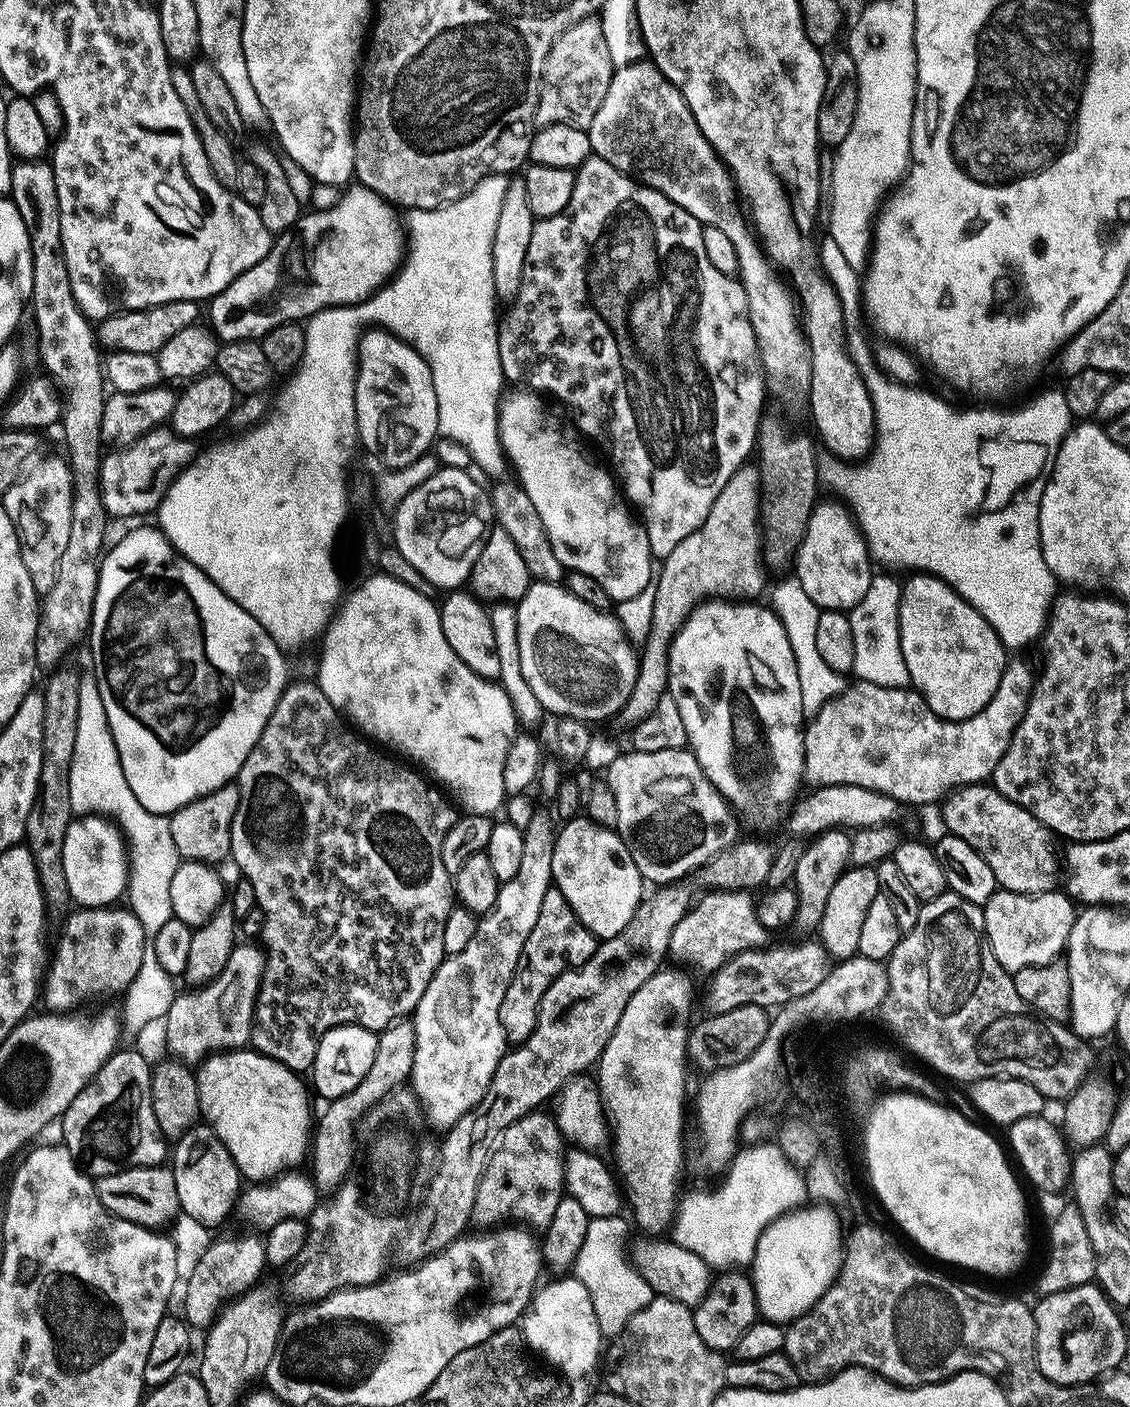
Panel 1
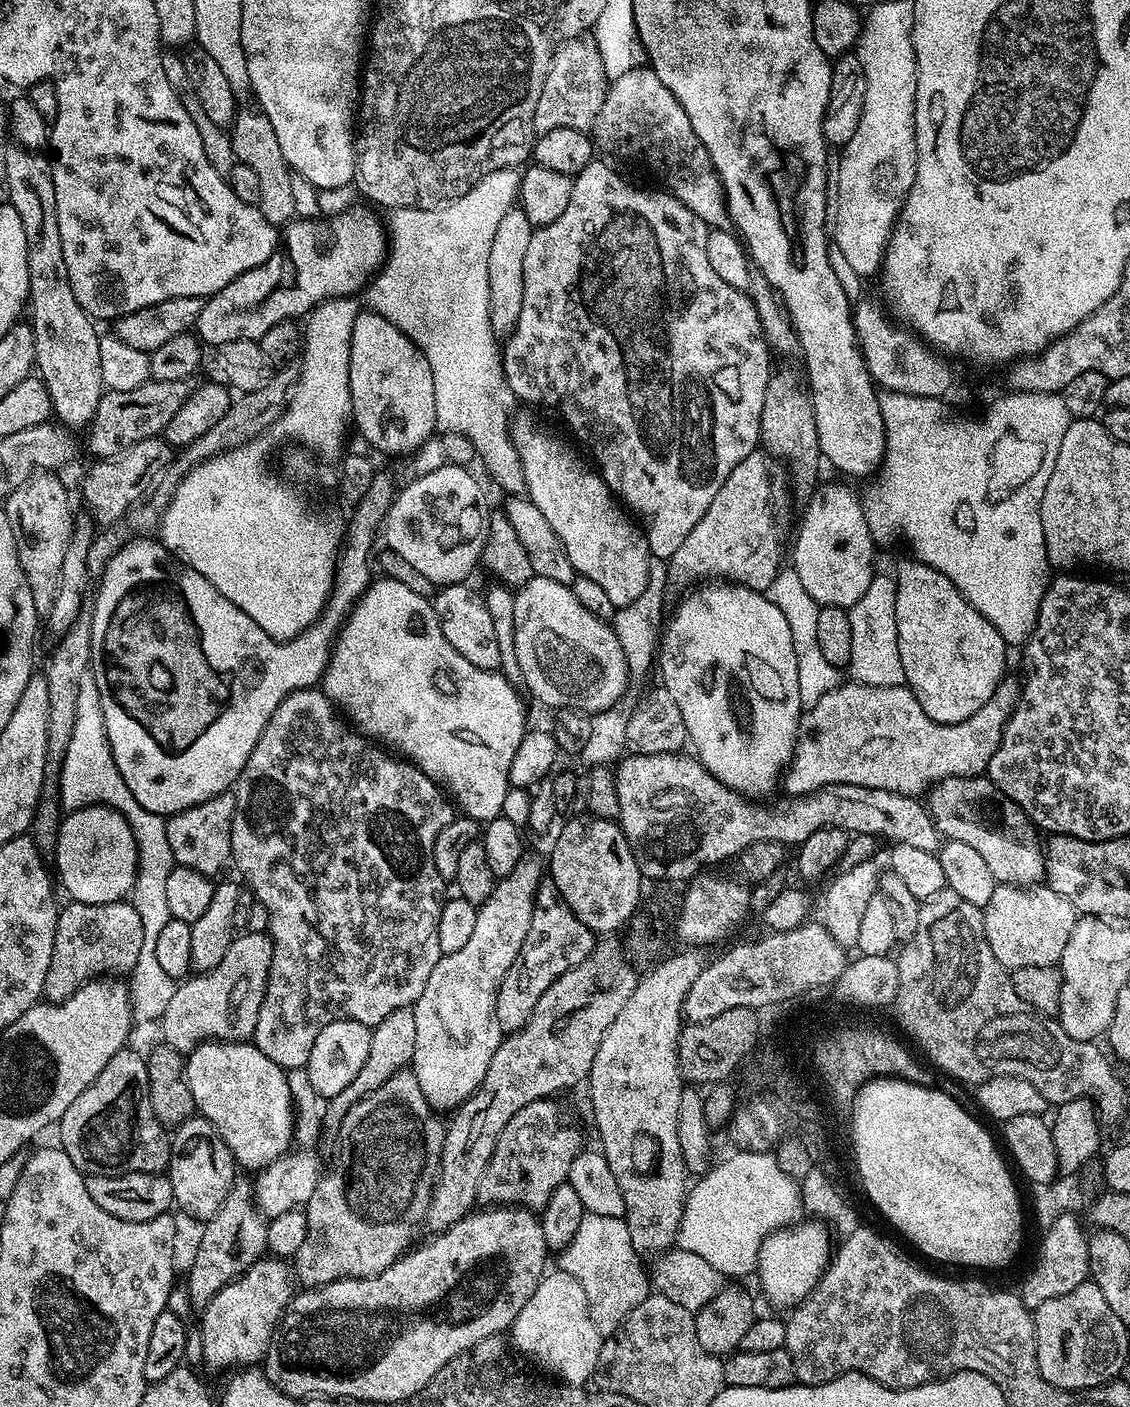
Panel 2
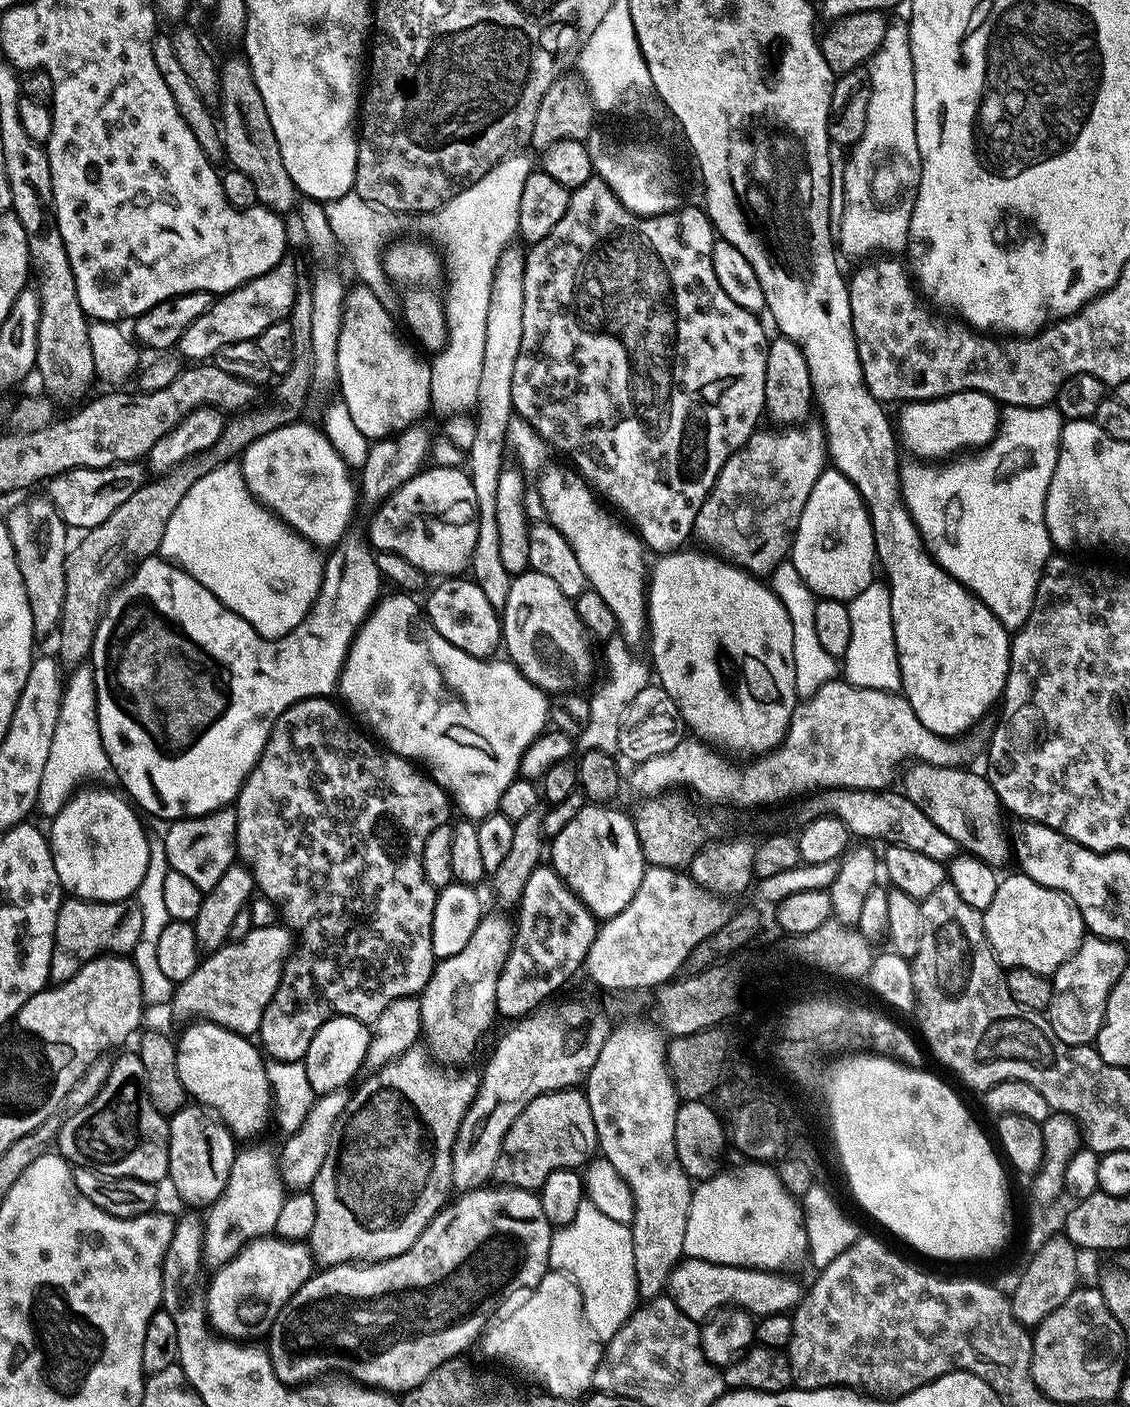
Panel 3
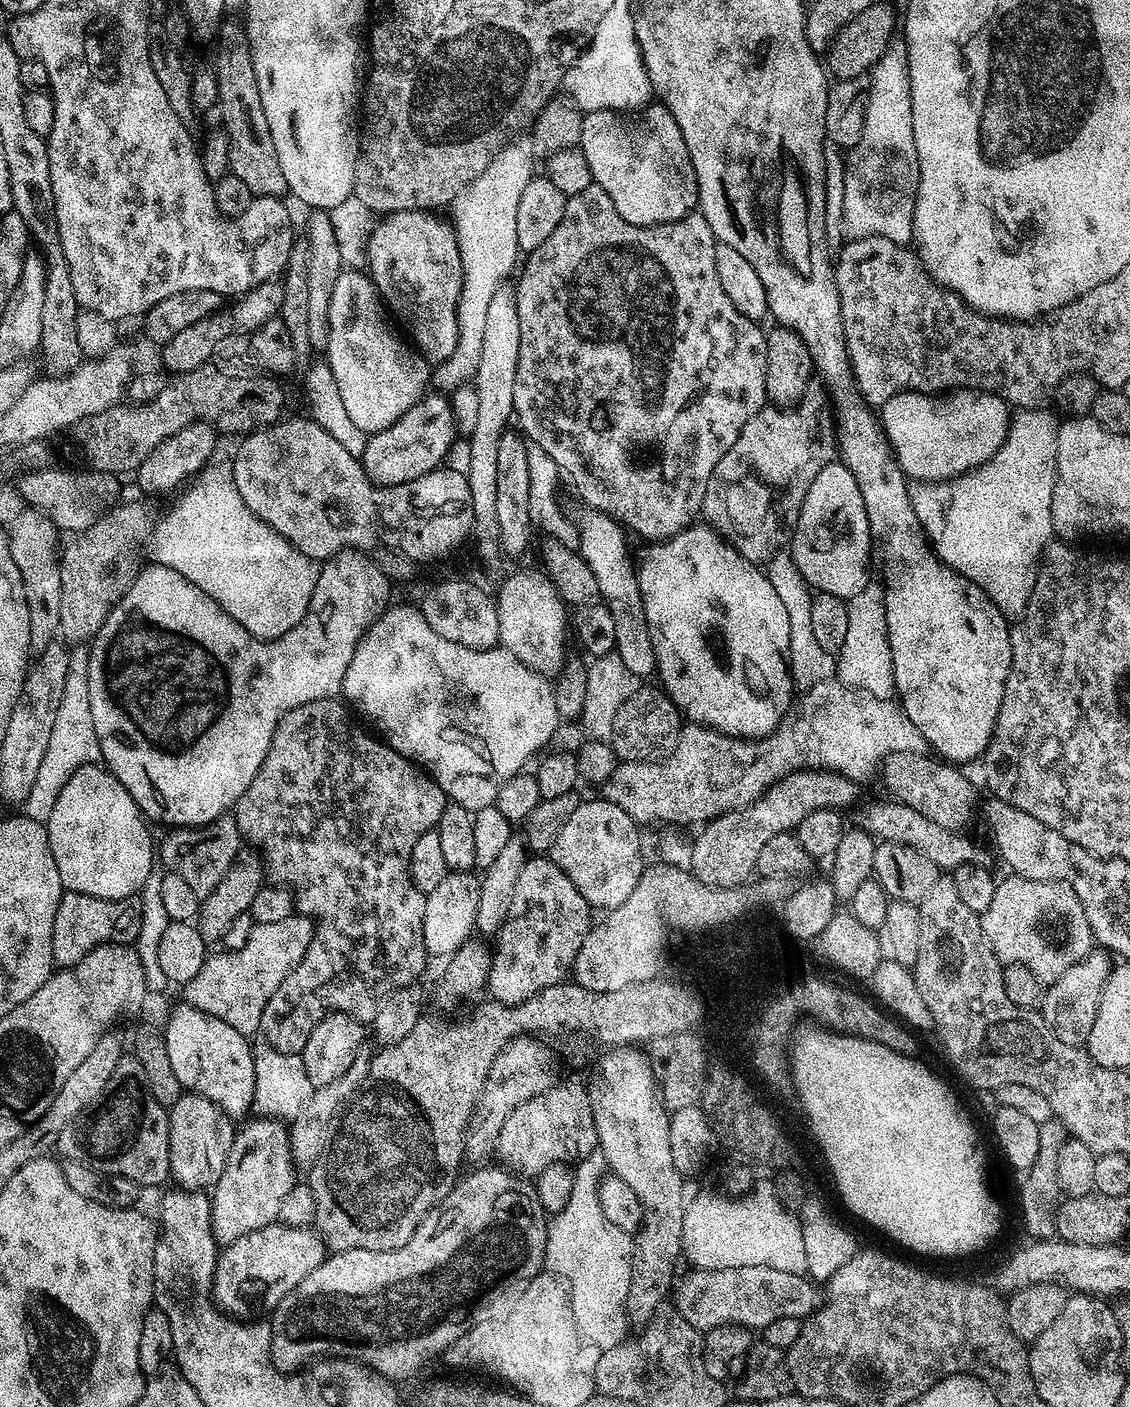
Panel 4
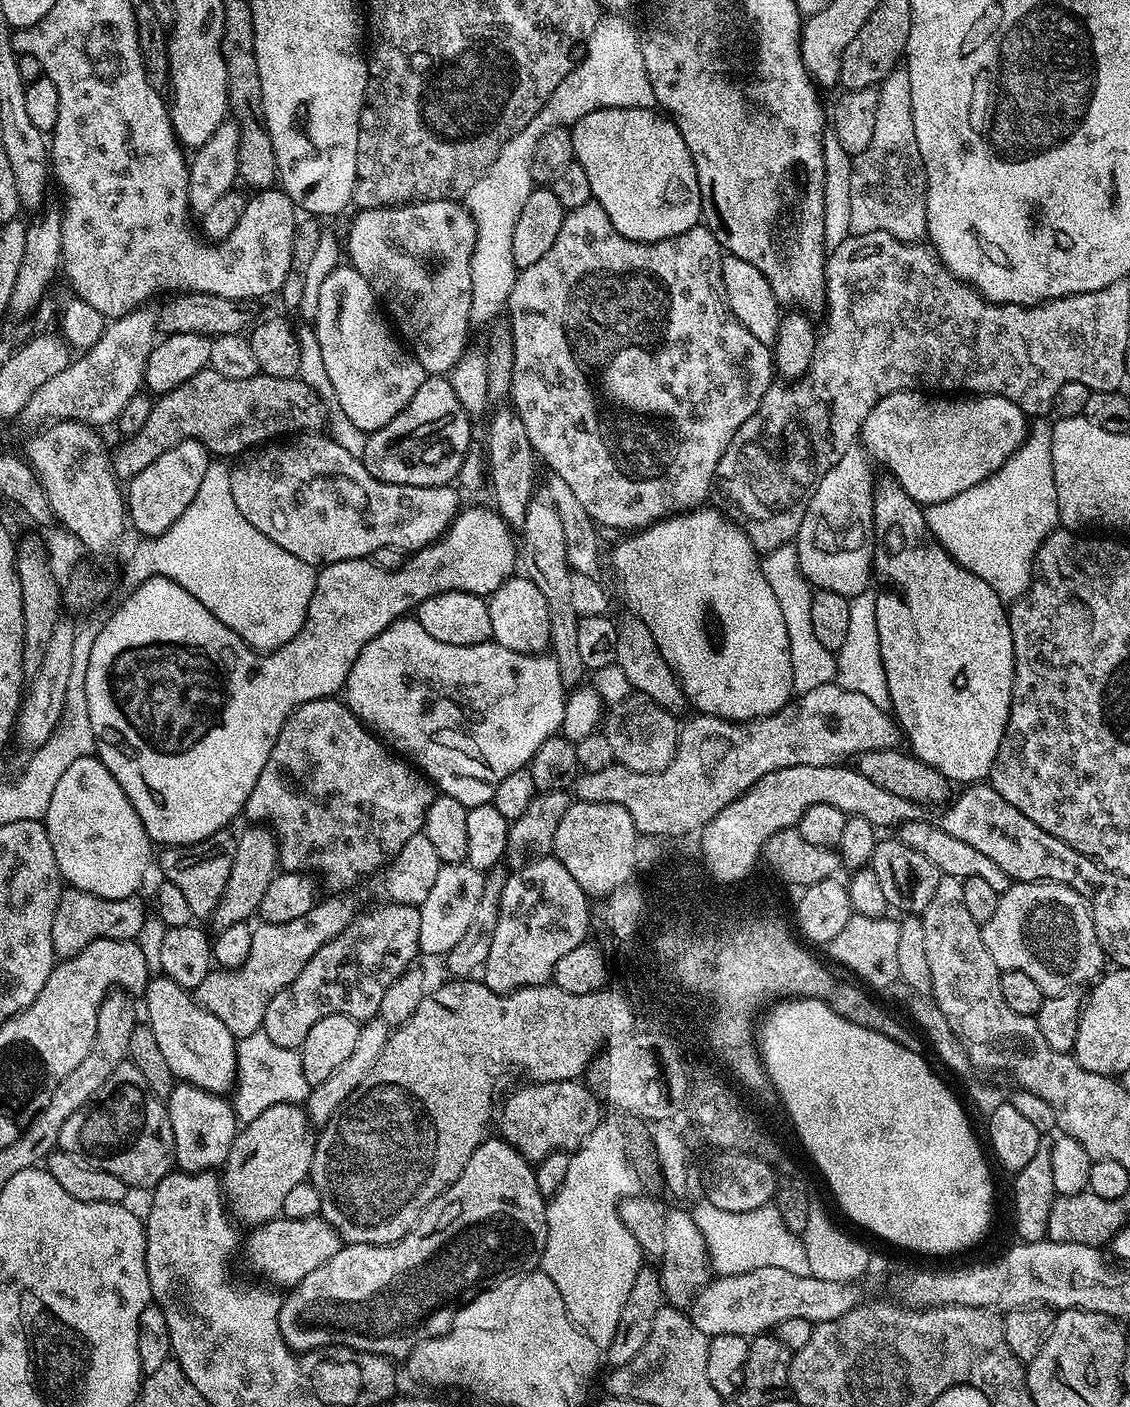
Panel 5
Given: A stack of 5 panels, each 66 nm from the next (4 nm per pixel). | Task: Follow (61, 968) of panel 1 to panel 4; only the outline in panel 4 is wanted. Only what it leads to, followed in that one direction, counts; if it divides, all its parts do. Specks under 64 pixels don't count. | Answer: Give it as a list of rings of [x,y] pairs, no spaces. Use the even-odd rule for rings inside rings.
[[[65,891],[60,900],[58,914],[54,914],[54,930],[52,931],[52,958],[57,965],[71,966],[86,958],[90,950],[99,944],[132,944],[142,930],[143,899],[139,895],[127,896],[121,900],[103,900],[97,896],[81,896],[79,892]]]

